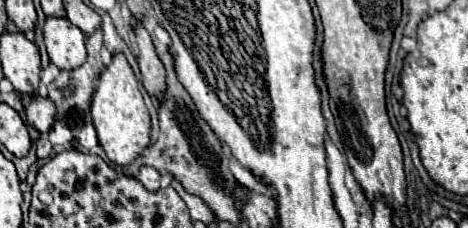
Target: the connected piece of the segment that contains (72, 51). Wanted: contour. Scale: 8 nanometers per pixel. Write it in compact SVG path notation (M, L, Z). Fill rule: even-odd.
M49 16L43 26L43 38L51 62L61 70L73 70L87 60L85 34L69 18Z

